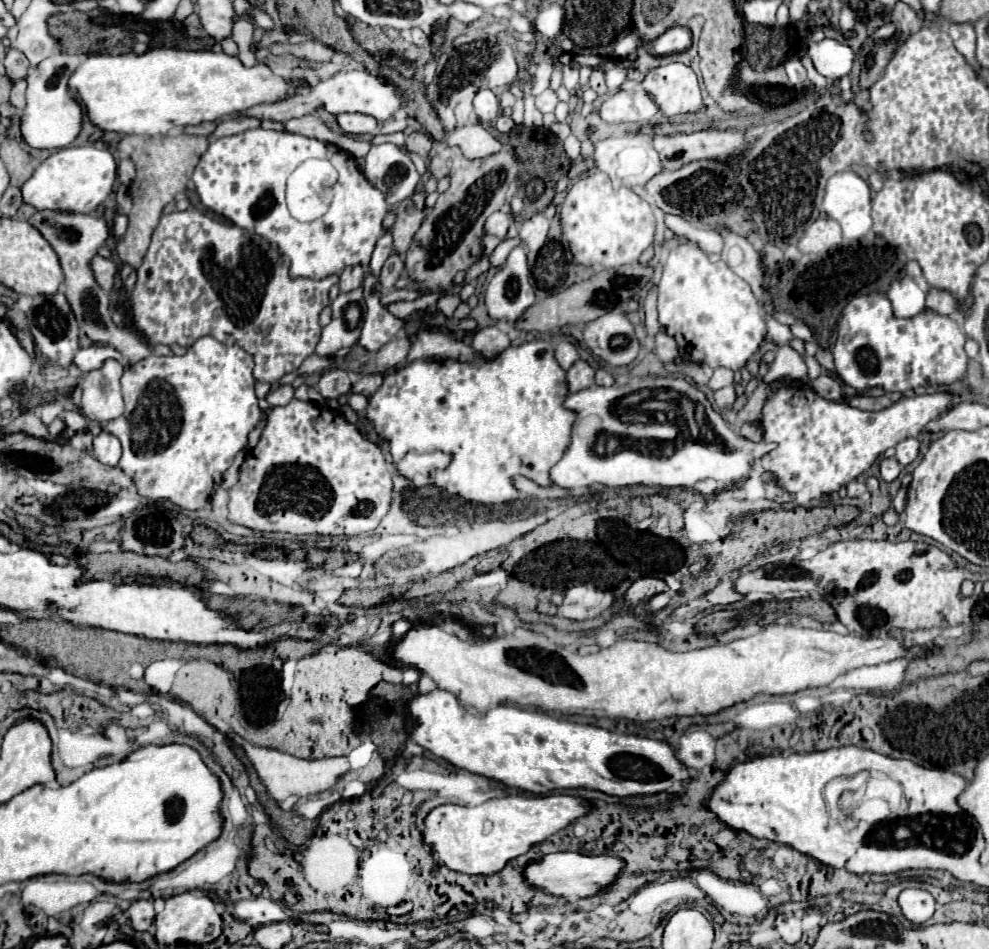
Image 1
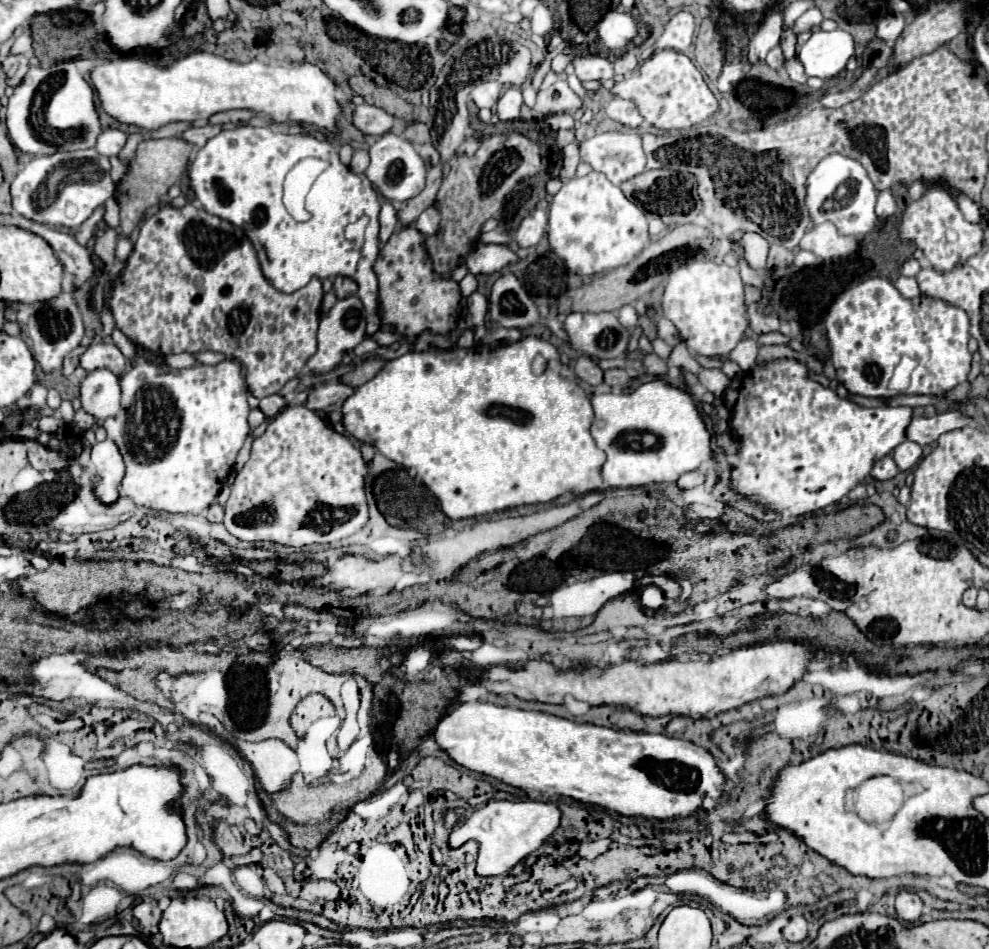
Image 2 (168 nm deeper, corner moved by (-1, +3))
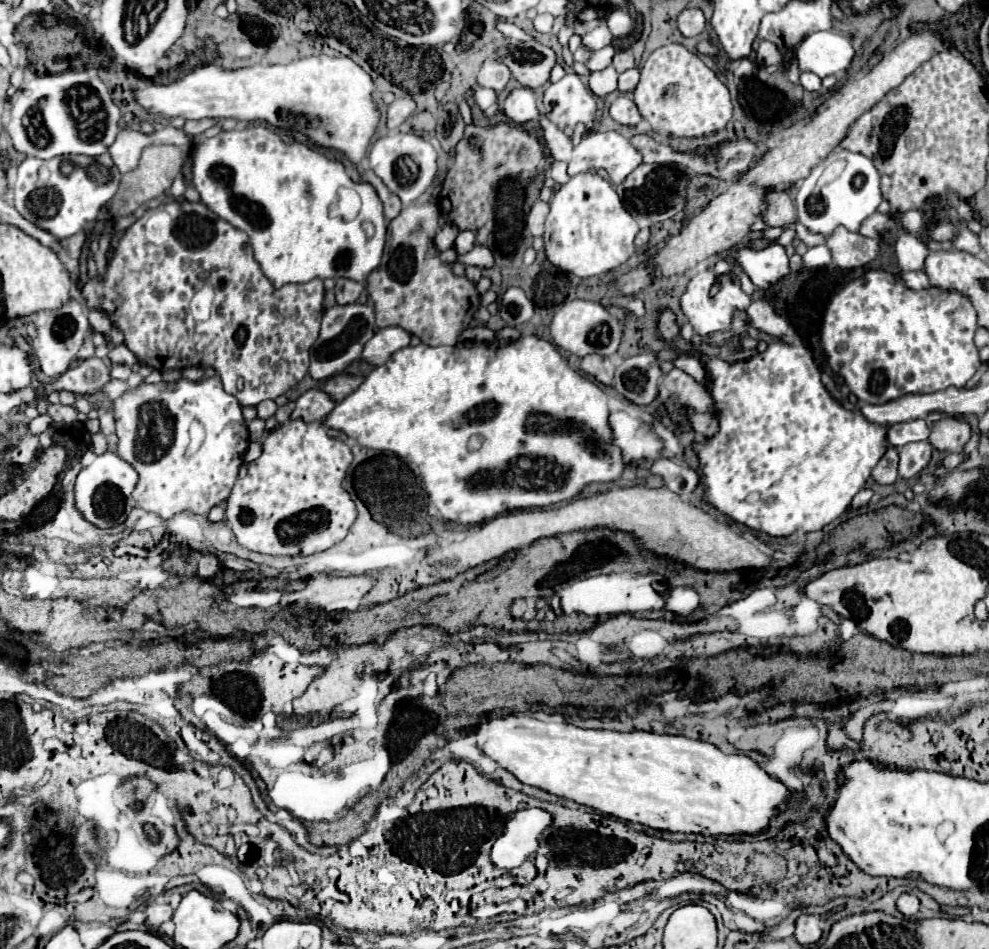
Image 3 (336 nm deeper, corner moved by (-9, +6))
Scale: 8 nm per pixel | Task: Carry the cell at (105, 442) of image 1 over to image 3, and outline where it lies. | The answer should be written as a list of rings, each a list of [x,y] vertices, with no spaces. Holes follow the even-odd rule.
[[[108,451],[94,459],[92,465],[84,467],[74,485],[74,507],[82,513],[82,517],[92,523],[98,529],[110,529],[116,525],[122,525],[132,511],[132,491],[138,483],[138,473],[128,465],[124,459],[120,459],[116,453]]]

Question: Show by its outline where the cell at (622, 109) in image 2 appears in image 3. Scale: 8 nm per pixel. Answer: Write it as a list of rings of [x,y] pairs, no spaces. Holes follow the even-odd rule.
[[[620,95],[612,105],[610,105],[610,115],[616,123],[622,125],[638,125],[642,121],[640,111],[636,107],[636,103],[632,101],[630,95]]]

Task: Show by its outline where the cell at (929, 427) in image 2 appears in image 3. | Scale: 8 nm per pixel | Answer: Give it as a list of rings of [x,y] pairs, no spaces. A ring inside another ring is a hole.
[[[916,419],[916,421],[904,421],[904,423],[890,425],[886,429],[886,439],[892,447],[902,447],[912,441],[926,441],[928,433],[930,433],[928,423],[924,419]]]

